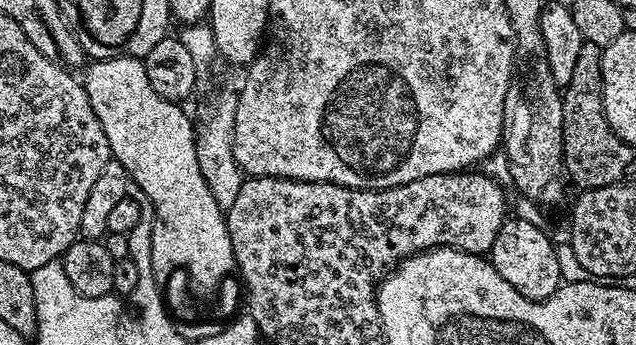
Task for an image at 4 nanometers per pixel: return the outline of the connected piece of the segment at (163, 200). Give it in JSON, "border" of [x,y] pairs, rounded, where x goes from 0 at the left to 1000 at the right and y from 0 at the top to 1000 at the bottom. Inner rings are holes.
{"border":[[[175,165],[162,183],[145,183],[129,220],[129,243],[142,287],[142,310],[148,310],[148,333],[154,333],[154,357],[160,357],[160,380],[167,380],[178,458],[198,493],[206,533],[212,545],[215,536],[245,603],[239,658],[239,780],[247,768],[264,768],[264,757],[296,757],[292,783],[314,780],[314,791],[327,803],[327,791],[333,791],[327,768],[333,768],[340,745],[314,722],[314,687],[327,687],[321,664],[333,664],[333,675],[340,675],[340,699],[346,699],[358,658],[351,609],[314,504],[303,342],[296,342],[278,296],[263,293],[242,264],[242,252],[236,252],[230,194],[219,165]]]}

